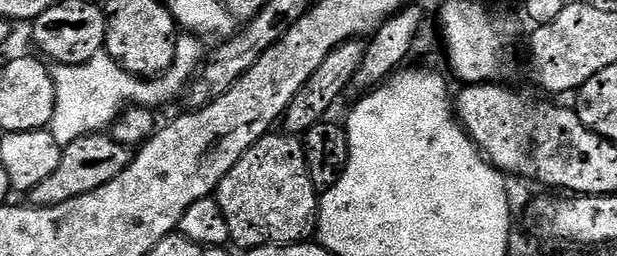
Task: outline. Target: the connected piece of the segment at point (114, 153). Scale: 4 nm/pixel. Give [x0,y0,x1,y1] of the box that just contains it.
[27,132,131,207]

